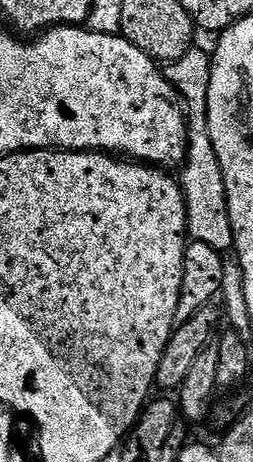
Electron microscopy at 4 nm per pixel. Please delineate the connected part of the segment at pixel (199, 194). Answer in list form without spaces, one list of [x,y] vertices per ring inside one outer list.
[[[199,48],[188,50],[178,60],[167,63],[162,73],[180,95],[188,123],[186,161],[179,171],[181,174],[178,174],[178,185],[184,191],[188,217],[187,235],[193,241],[207,244],[220,253],[227,253],[233,249],[233,228],[228,215],[228,197],[222,176],[222,164],[218,164],[218,152],[214,152],[208,127],[208,93],[212,75],[209,51],[199,50]]]

